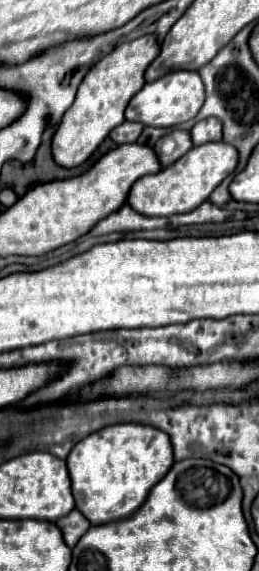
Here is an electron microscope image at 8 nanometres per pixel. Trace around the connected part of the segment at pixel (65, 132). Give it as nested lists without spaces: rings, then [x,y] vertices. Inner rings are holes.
[[[147,34],[137,40],[119,44],[113,52],[109,52],[105,58],[101,58],[87,72],[87,76],[79,84],[73,106],[65,112],[65,116],[63,116],[61,124],[57,126],[57,132],[53,134],[53,140],[51,140],[53,160],[59,166],[75,168],[75,166],[83,164],[95,152],[95,148],[105,140],[105,136],[119,122],[125,120],[123,112],[125,112],[131,96],[135,96],[135,92],[139,92],[139,88],[143,88],[143,84],[145,84],[143,74],[145,74],[147,66],[155,60],[157,54],[159,54],[159,42],[155,36]]]

